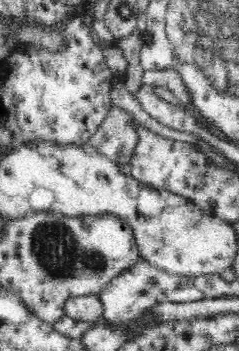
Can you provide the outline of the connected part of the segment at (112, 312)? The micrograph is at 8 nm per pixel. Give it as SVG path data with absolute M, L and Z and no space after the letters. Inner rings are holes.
M142 259L134 267L121 271L114 279L111 279L108 285L98 293L103 303L104 316L108 323L129 322L138 319L140 312L148 308L154 308L162 302L191 302L206 297L216 297L217 274L206 274L202 279L196 279L194 276L185 276L180 274L171 274L158 268L154 264ZM212 287L212 289L210 289Z

